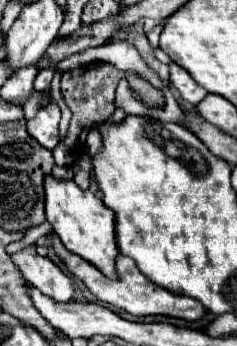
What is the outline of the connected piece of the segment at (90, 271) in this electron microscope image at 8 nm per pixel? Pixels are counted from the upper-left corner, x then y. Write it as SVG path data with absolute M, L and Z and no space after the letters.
M55 232L47 234L49 242L51 242L51 248L55 250L55 254L61 258L61 262L67 266L67 270L77 276L79 280L85 282L85 286L103 302L119 308L119 310L125 310L133 316L147 316L147 314L163 314L163 316L175 316L175 318L185 318L185 320L199 320L205 316L205 308L199 306L197 300L189 298L189 296L181 296L181 294L173 294L157 284L153 284L151 280L147 280L139 268L135 266L135 262L129 258L129 256L123 256L119 254L117 260L115 260L115 270L117 270L117 278L107 278L103 276L101 270L97 270L95 266L91 266L91 262L67 252L67 248L59 242L59 238L55 236Z

